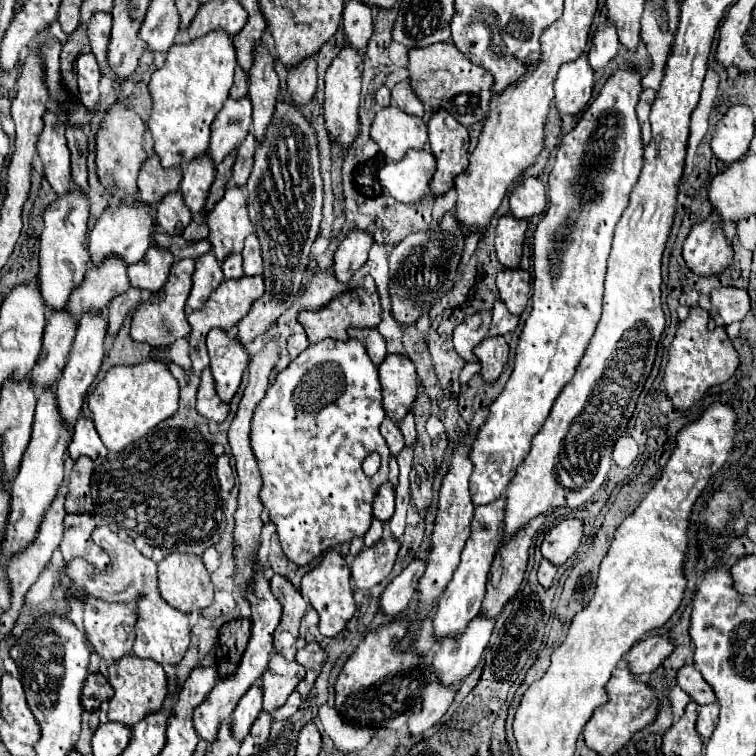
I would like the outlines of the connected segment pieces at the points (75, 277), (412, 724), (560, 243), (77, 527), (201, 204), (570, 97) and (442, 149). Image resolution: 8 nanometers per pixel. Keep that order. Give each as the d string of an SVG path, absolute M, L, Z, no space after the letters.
M73 186L73 190L61 198L57 198L43 214L45 228L41 232L41 256L39 256L39 290L47 310L61 310L65 308L71 292L79 288L83 276L89 268L89 252L85 250L87 240L87 216L89 216L89 202L87 196Z
M437 680L431 682L423 692L421 704L409 716L409 734L419 736L429 728L433 728L451 706L453 696L455 696L455 688L441 686Z
M617 68L601 88L597 98L587 106L577 126L563 136L563 144L557 152L557 162L549 176L549 208L537 224L533 240L535 278L531 314L519 336L513 374L507 380L499 398L489 406L489 416L485 418L485 424L481 426L475 446L471 450L471 460L475 464L471 474L471 496L475 506L491 504L503 494L503 490L515 476L517 466L527 456L535 432L539 432L543 420L547 420L547 412L551 412L555 398L575 374L575 368L583 358L583 352L595 332L595 324L599 324L603 280L613 242L613 230L619 222L619 216L627 208L631 188L639 180L639 172L643 168L641 128L635 114L635 106L639 102L641 92L643 86L639 68Z
M89 514L65 516L65 536L59 544L65 562L81 556L95 568L105 568L109 564L107 552L103 548L99 548L91 538L93 528L95 528L95 520Z
M209 154L199 156L191 164L187 164L181 180L181 194L193 216L203 212L213 178L215 178L215 166L211 164Z
M587 56L561 66L555 80L555 106L561 116L577 114L591 98L595 86L595 72L587 64Z
M435 110L429 120L429 144L437 158L437 172L431 182L433 194L445 194L463 168L467 168L469 132L449 112Z

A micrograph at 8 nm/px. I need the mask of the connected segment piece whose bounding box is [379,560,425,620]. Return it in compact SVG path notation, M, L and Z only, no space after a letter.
M413 560L397 578L393 578L387 584L383 594L379 596L379 610L389 620L395 620L399 614L403 614L403 610L411 602L411 596L415 594L417 580L423 572L425 572L425 562Z

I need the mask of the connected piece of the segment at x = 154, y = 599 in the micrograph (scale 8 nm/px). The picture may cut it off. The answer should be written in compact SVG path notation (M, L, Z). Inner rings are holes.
M147 576L147 580L143 580L143 588L135 588L135 596L139 596L139 600L131 600L137 604L137 624L135 624L137 638L133 646L135 656L151 658L159 664L173 664L173 666L179 664L191 644L191 628L187 614L171 608L161 598L157 588L157 576Z

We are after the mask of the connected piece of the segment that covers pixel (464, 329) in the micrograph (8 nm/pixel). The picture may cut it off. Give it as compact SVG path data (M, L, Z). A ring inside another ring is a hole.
M477 312L453 330L455 350L465 362L477 362L477 356L473 354L473 348L483 338L487 338L489 324L491 324L491 312Z

